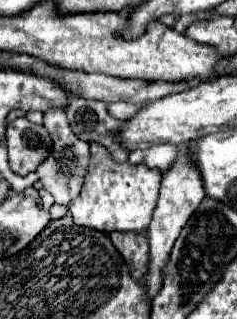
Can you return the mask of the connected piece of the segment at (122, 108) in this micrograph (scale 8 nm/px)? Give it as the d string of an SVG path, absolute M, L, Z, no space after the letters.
M110 103L108 105L108 113L116 119L130 119L130 115L134 115L134 111L138 111L138 107L142 105L134 105L134 103Z

